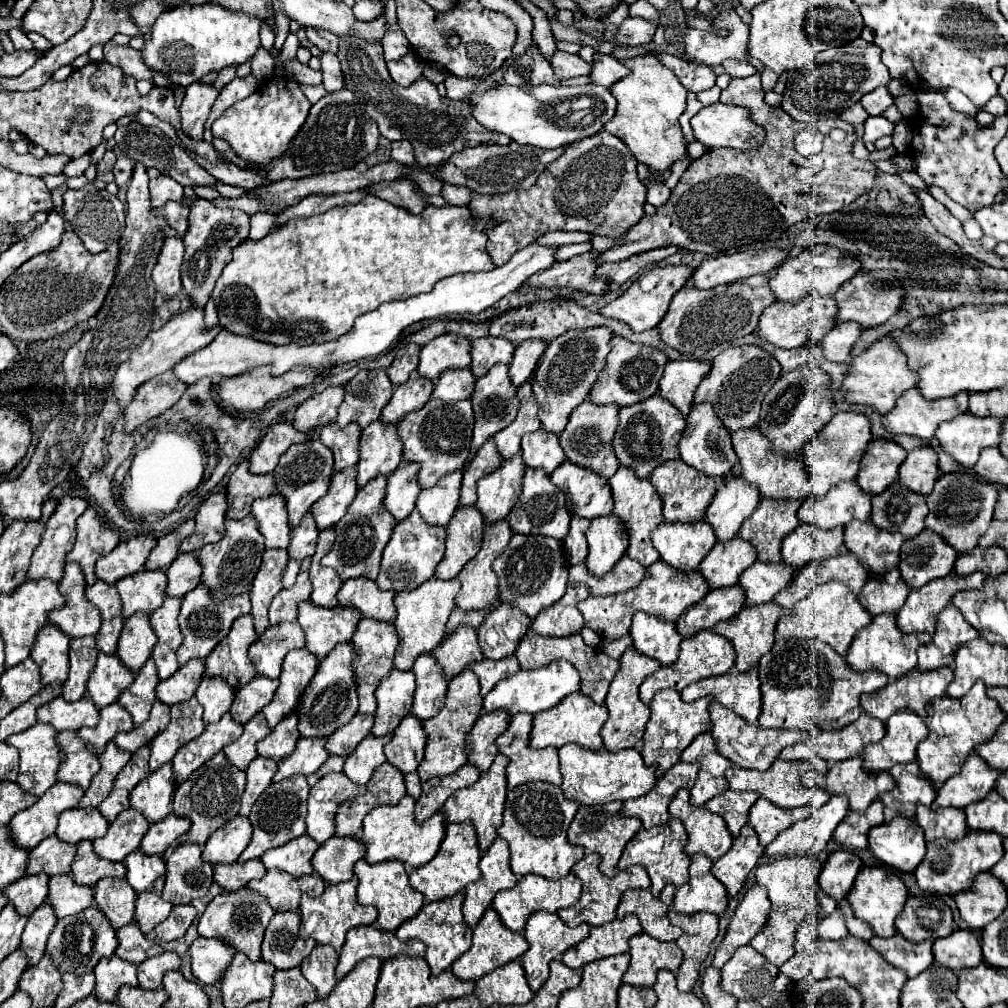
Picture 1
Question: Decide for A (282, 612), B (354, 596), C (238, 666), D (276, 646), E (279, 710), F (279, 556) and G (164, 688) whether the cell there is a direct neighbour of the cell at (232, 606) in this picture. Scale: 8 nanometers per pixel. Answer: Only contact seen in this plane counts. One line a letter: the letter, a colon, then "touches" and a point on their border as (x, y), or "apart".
A: apart
B: apart
C: touches (226, 634)
D: apart
E: apart
F: touches (250, 603)
G: touches (190, 660)

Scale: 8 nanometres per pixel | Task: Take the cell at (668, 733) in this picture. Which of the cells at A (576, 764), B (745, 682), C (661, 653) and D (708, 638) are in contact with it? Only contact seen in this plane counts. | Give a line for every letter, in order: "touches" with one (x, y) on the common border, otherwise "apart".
A: touches (645, 763)
B: touches (695, 699)
C: apart
D: touches (661, 691)

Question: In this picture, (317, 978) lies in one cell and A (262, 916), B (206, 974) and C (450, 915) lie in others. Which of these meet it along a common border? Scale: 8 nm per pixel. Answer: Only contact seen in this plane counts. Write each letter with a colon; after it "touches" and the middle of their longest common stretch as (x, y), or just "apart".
A: apart
B: apart
C: apart

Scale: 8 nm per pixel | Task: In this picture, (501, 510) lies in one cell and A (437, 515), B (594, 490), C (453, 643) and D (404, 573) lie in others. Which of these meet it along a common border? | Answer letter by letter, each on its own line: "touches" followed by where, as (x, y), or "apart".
A: apart
B: apart
C: apart
D: apart

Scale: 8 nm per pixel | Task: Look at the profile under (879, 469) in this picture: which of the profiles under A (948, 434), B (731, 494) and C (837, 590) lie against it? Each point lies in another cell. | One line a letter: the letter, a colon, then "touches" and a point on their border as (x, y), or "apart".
A: apart
B: apart
C: apart

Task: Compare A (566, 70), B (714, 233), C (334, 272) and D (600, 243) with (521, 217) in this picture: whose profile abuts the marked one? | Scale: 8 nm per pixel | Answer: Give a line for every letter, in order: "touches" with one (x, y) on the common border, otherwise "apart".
A: apart
B: touches (632, 225)
C: touches (484, 233)
D: touches (605, 236)

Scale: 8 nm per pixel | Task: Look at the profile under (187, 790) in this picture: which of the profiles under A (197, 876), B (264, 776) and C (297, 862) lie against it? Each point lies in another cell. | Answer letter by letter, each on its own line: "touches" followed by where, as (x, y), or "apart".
A: touches (187, 842)
B: touches (242, 792)
C: apart

